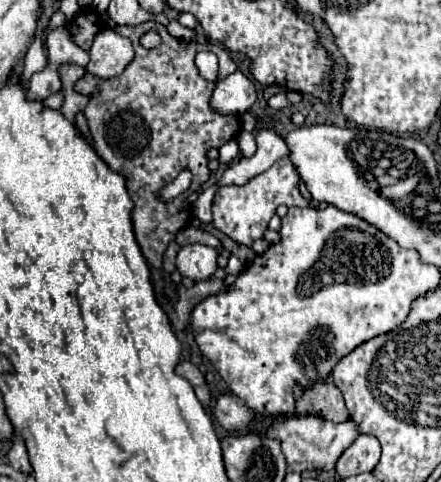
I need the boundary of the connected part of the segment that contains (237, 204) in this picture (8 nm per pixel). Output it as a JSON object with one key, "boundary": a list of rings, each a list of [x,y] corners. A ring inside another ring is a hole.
{"boundary":[[[289,158],[277,160],[267,172],[259,174],[257,178],[249,180],[245,186],[221,186],[219,192],[215,194],[215,204],[213,204],[213,224],[217,230],[233,238],[235,242],[243,246],[251,246],[255,240],[263,238],[269,220],[275,216],[275,210],[285,204],[285,206],[297,206],[297,208],[307,208],[309,202],[301,196],[299,192],[299,178],[297,172],[293,170],[293,164]]]}

